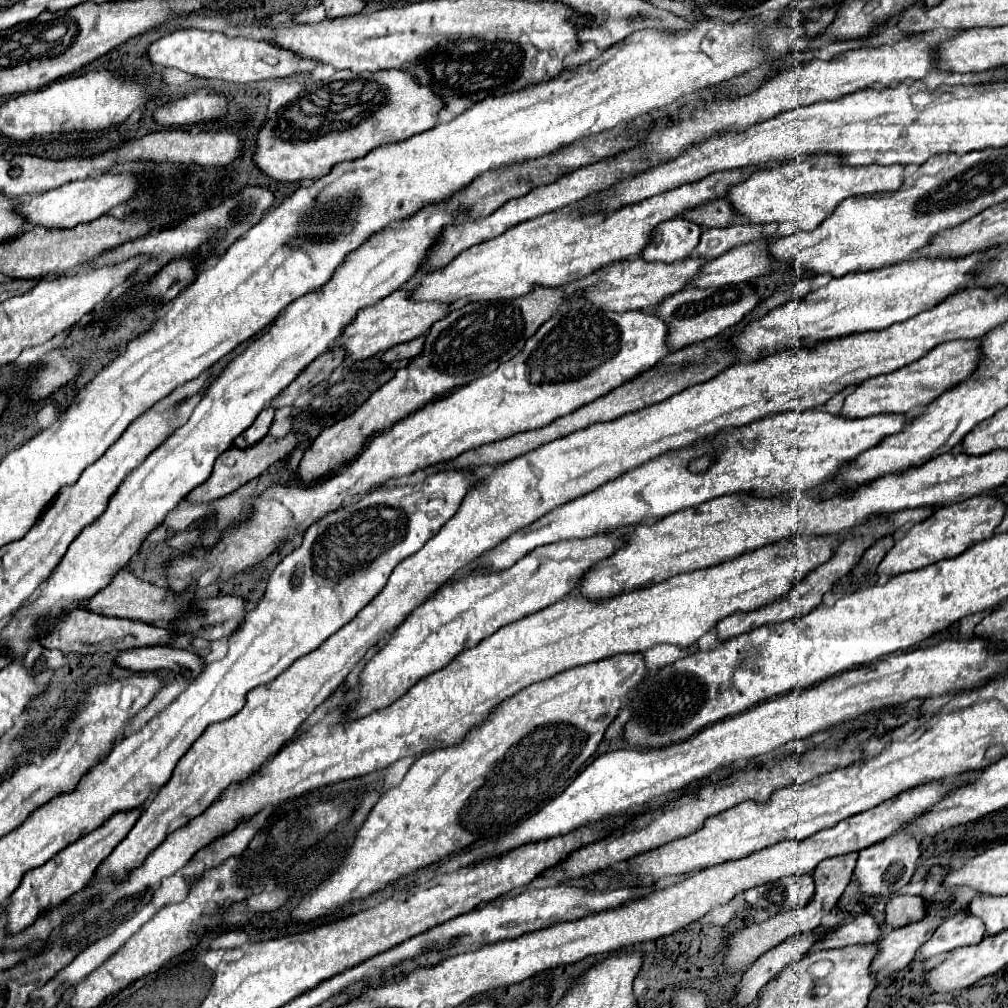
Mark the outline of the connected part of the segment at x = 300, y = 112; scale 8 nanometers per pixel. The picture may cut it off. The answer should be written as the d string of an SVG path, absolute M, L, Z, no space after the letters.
M391 69L359 75L337 71L333 77L309 85L265 121L257 135L253 161L277 181L319 179L341 161L363 157L383 143L405 141L435 127L443 107L443 99L431 87L419 85L415 75L407 71Z

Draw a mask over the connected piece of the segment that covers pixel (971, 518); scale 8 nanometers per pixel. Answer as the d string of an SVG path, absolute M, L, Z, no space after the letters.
M977 495L971 499L965 499L961 503L949 503L939 509L925 521L913 525L903 539L895 541L893 549L887 551L883 563L877 567L877 573L887 573L887 575L897 575L897 573L907 573L915 571L921 567L927 567L931 563L937 563L947 557L957 557L961 555L967 547L993 537L993 531L1001 523L1005 515L1005 501L999 497L991 495Z

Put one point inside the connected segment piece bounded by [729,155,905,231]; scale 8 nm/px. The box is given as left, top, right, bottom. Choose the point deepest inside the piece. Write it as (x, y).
(805, 192)

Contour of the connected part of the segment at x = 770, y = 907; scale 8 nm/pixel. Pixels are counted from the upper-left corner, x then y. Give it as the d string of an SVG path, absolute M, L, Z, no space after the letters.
M793 875L787 879L763 883L761 887L747 889L743 895L747 903L767 911L767 915L773 917L779 911L807 905L813 895L813 889L815 885L811 875Z

